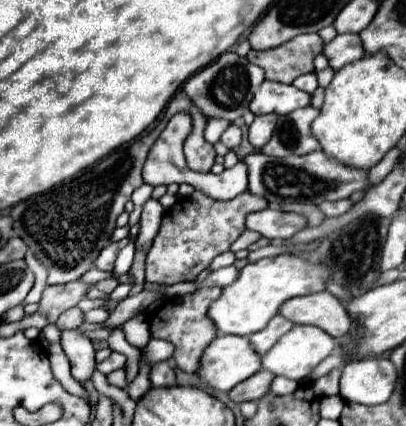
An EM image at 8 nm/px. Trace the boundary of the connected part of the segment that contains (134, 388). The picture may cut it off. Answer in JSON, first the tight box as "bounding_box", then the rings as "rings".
{"bounding_box":[127,362,151,402],"rings":[[[143,362],[141,368],[139,368],[139,374],[137,374],[137,378],[135,378],[135,382],[129,384],[129,388],[127,388],[129,398],[133,398],[135,402],[141,400],[141,398],[151,390],[151,386],[149,386],[149,370],[151,370],[151,368]]]}

